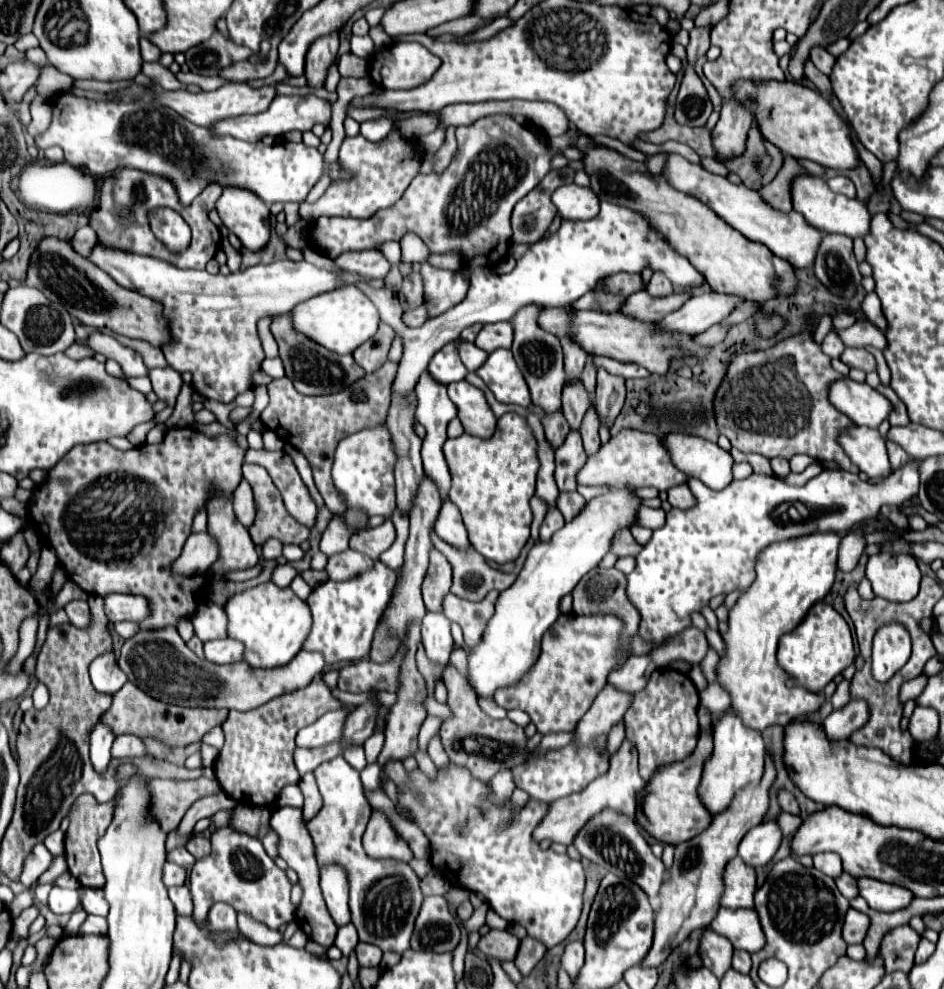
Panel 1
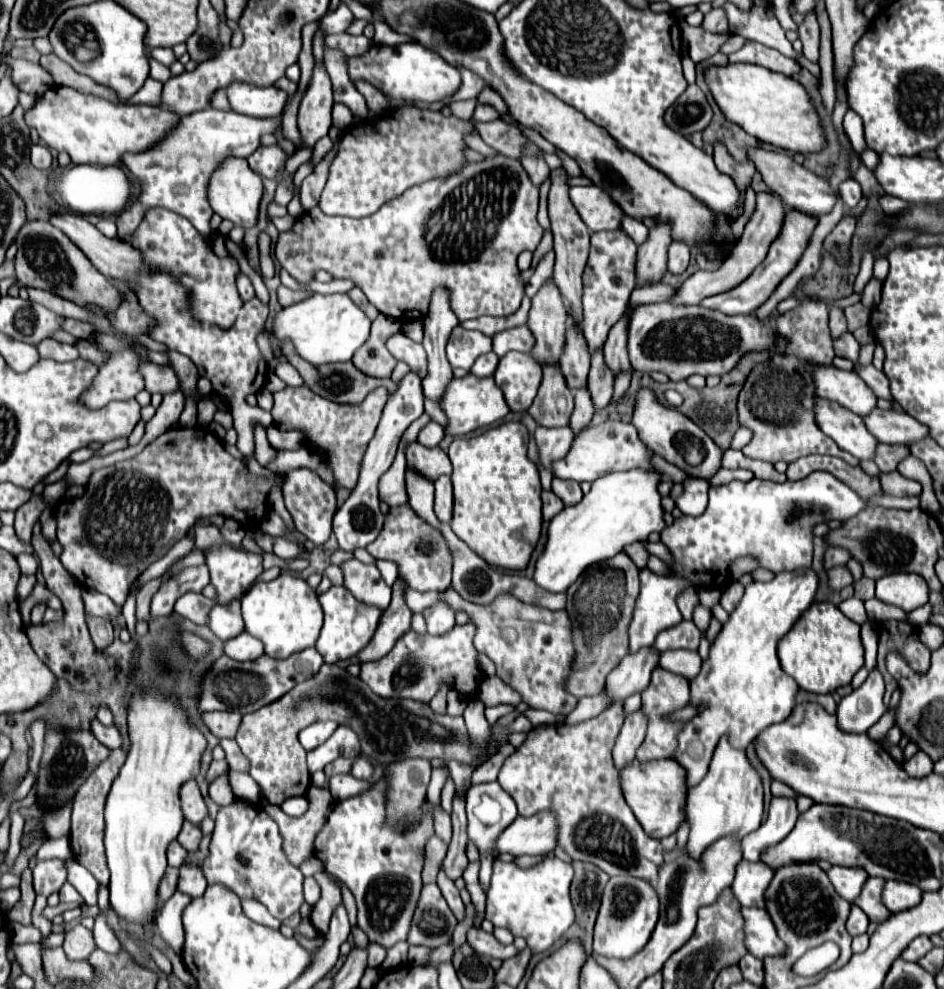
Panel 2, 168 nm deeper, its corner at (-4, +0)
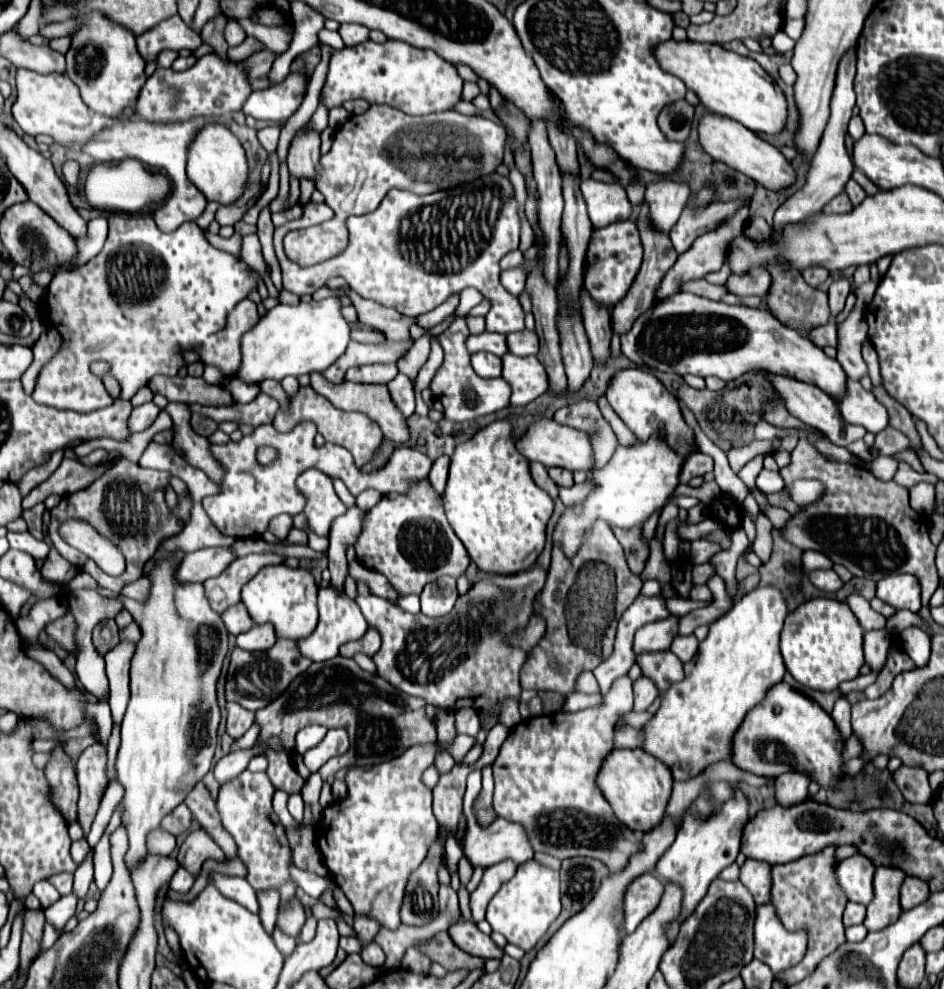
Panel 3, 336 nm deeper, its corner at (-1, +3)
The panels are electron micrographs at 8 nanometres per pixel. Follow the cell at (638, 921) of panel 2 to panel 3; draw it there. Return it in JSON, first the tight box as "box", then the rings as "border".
{"box":[625,874,665,934],"border":[[[643,874],[629,884],[625,894],[625,934],[631,934],[659,906],[663,888],[665,884],[653,874]]]}

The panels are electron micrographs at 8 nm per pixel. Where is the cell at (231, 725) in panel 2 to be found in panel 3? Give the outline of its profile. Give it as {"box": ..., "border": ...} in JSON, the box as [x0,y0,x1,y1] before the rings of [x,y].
{"box":[227,702,255,738],"border":[[[227,702],[227,710],[229,710],[229,716],[227,716],[227,732],[231,738],[241,738],[255,722],[255,712],[249,712],[245,710],[243,706],[239,706],[237,702]]]}

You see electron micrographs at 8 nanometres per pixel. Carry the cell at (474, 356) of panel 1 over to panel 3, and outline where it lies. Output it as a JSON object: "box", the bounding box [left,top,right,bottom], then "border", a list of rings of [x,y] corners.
{"box":[471,352,501,378],"border":[[[477,352],[471,356],[473,370],[481,378],[497,378],[501,376],[501,358],[489,354],[489,352]]]}

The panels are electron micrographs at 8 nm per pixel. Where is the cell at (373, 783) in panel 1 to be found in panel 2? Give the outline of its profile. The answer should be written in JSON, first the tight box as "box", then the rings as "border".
{"box":[350,759,374,781],"border":[[[356,759],[350,773],[352,773],[352,777],[356,777],[356,779],[372,781],[372,777],[374,777],[374,767],[372,767],[368,761],[364,761],[364,759]]]}

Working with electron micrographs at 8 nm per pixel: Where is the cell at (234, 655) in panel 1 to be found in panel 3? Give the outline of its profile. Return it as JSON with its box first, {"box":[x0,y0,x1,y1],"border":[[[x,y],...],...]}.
{"box":[237,624,277,652],"border":[[[257,624],[249,632],[237,636],[237,646],[249,652],[261,652],[261,650],[269,650],[269,646],[273,646],[275,640],[277,634],[271,624]]]}

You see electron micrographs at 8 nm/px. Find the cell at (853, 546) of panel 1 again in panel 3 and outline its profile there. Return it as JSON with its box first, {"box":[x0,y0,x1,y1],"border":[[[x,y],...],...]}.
{"box":[809,570,843,592],"border":[[[813,570],[809,572],[809,580],[823,592],[837,592],[843,586],[841,578],[833,570]]]}

